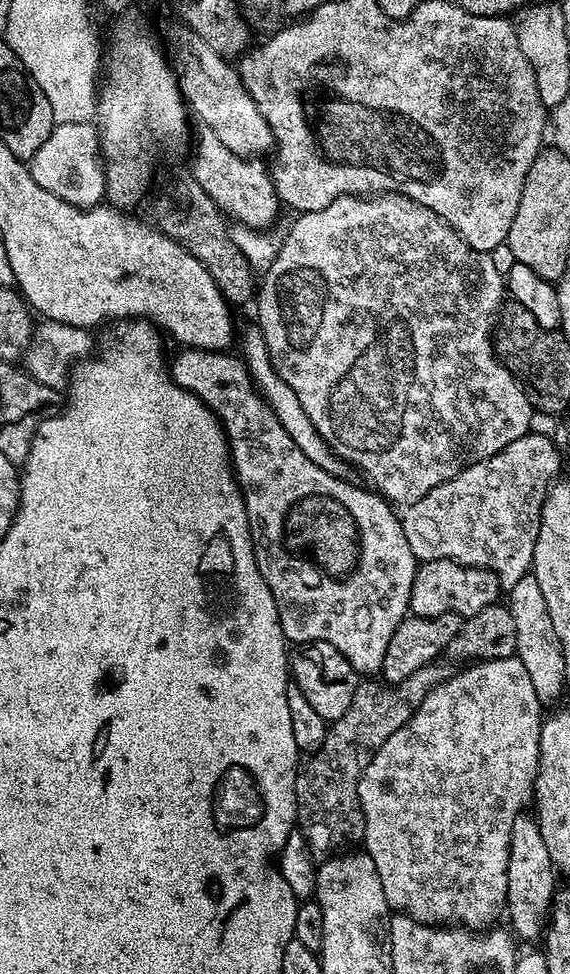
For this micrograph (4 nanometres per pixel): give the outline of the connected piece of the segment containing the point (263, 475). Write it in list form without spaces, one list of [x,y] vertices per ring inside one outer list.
[[[184,348],[173,360],[171,357],[170,371],[172,381],[195,394],[224,428],[232,471],[244,494],[254,558],[262,578],[266,578],[266,586],[270,586],[270,594],[274,594],[284,639],[296,646],[330,643],[361,677],[371,677],[380,672],[386,646],[390,646],[394,630],[410,612],[410,592],[414,590],[418,561],[410,550],[410,542],[406,542],[401,517],[397,513],[395,516],[393,505],[375,491],[359,488],[356,482],[339,480],[334,474],[326,474],[322,466],[314,466],[294,446],[294,438],[282,430],[282,422],[274,418],[274,410],[257,392],[248,367],[235,355],[228,355],[232,354]]]

